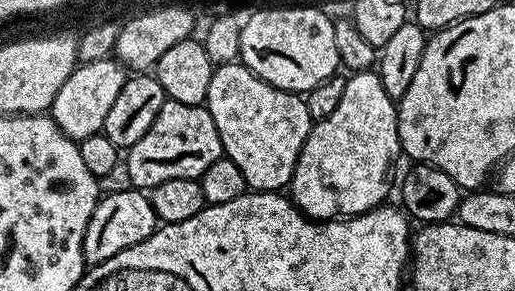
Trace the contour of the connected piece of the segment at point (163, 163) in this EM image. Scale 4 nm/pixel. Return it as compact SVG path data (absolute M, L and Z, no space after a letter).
M164 99L153 126L145 130L145 138L126 149L125 168L127 164L127 176L132 180L128 181L136 189L152 190L174 179L198 181L222 156L221 138L206 106Z

